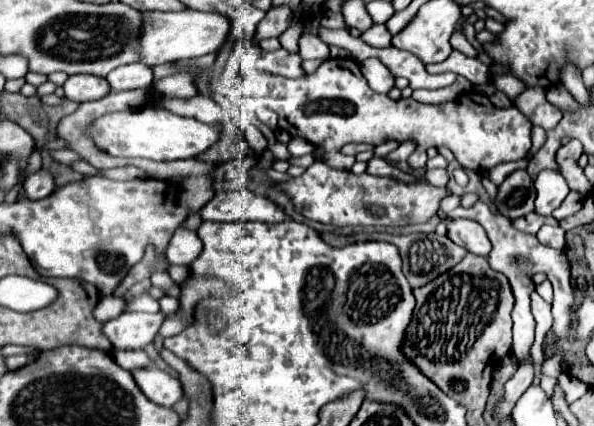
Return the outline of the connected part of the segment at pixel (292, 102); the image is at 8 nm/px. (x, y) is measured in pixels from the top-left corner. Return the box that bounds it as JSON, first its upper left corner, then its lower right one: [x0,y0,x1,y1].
[149,23,531,171]

